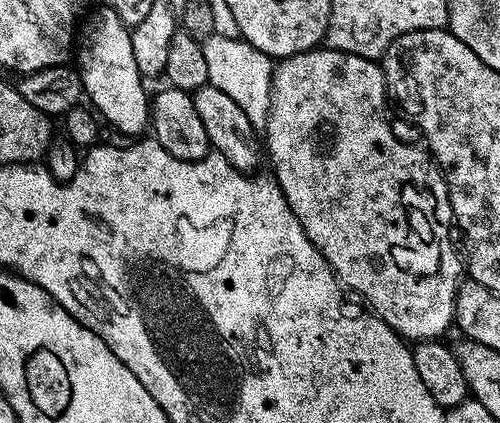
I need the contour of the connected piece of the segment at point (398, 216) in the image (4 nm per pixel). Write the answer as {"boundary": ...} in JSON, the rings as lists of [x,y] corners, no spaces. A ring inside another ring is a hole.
{"boundary":[[[318,47],[309,53],[286,57],[276,66],[273,74],[273,107],[269,110],[267,122],[269,157],[273,160],[274,171],[272,170],[272,172],[275,174],[277,184],[281,187],[281,194],[287,199],[287,203],[292,207],[301,226],[305,228],[305,234],[325,256],[325,261],[337,274],[342,286],[346,290],[354,289],[355,292],[362,293],[370,305],[368,308],[381,320],[386,321],[398,337],[409,343],[433,343],[444,338],[441,336],[449,328],[451,330],[454,328],[459,288],[457,280],[460,279],[461,273],[463,277],[462,258],[460,261],[456,251],[453,250],[452,243],[445,241],[445,229],[441,226],[452,226],[455,221],[449,199],[449,184],[445,181],[445,175],[442,173],[436,157],[433,156],[432,150],[428,147],[420,149],[419,146],[412,145],[408,135],[392,121],[389,104],[391,104],[391,98],[385,71],[378,62],[368,61],[359,55],[351,55],[341,49],[328,47]],[[357,121],[381,121],[381,125],[357,125]],[[381,129],[385,129],[385,133],[389,133],[389,148],[386,151],[381,147]]]}

